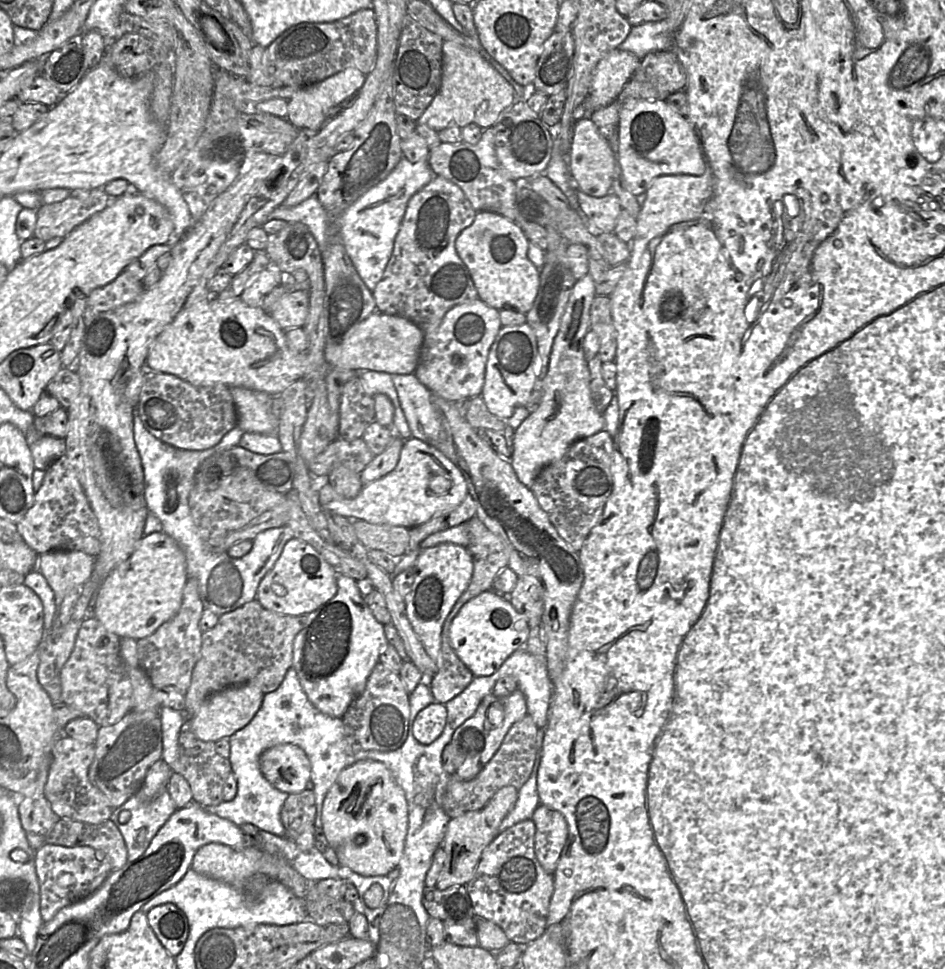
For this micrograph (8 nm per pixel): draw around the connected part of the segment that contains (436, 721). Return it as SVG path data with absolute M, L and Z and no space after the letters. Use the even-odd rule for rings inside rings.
M432 703L418 713L410 726L410 732L419 743L429 745L441 735L446 720L445 704Z

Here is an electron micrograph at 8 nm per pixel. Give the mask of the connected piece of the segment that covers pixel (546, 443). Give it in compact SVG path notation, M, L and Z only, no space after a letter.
M589 274L574 284L553 342L547 372L538 381L538 387L542 391L539 407L514 430L512 454L509 460L519 481L527 487L531 487L545 467L559 460L572 443L604 430L603 414L597 410L591 398L589 372L583 354L583 339L590 330L590 308L596 296L596 283Z

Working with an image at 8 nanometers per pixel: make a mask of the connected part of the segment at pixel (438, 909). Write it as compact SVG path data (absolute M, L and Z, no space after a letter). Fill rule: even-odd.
M454 885L445 890L426 888L423 906L430 918L437 918L444 925L463 924L475 917L466 885Z

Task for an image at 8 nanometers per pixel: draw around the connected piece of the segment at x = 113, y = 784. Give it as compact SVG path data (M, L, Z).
M130 710L117 723L101 726L94 743L95 756L89 767L90 781L117 808L141 787L147 770L162 756L162 731L158 711Z

